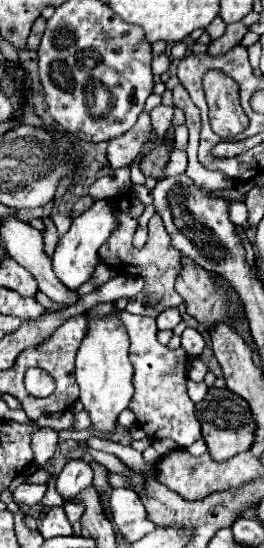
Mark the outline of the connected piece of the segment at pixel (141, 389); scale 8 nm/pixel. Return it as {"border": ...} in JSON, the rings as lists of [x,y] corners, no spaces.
{"border":[[[126,311],[118,313],[116,315],[124,327],[126,327],[126,333],[130,337],[130,363],[134,367],[134,397],[130,401],[130,409],[136,413],[136,419],[138,419],[138,425],[146,431],[146,435],[150,439],[162,439],[162,437],[170,437],[178,443],[178,447],[190,447],[194,441],[200,439],[200,421],[196,419],[196,413],[194,413],[194,403],[192,399],[188,397],[188,389],[186,389],[186,381],[188,381],[188,369],[186,369],[186,363],[190,363],[190,355],[178,347],[178,349],[168,349],[164,345],[158,343],[156,339],[156,321],[152,317],[136,317],[136,315],[130,315]]]}

